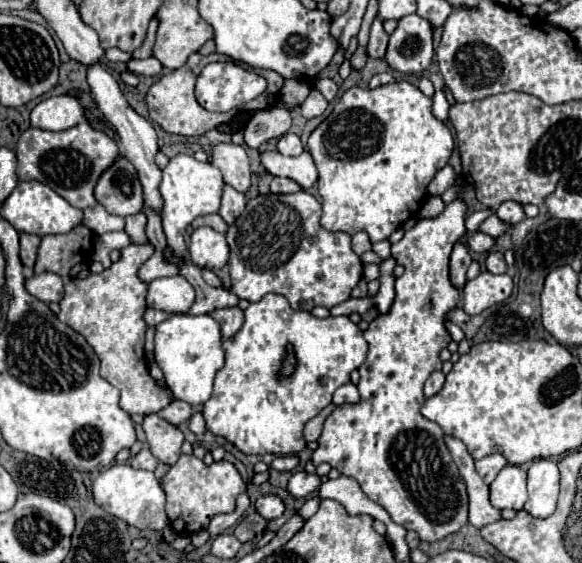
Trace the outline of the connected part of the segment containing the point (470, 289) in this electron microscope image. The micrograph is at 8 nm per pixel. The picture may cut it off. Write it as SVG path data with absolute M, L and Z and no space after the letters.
M490 271L480 273L476 279L466 281L462 289L464 297L464 311L468 315L478 315L484 309L492 307L494 303L500 303L508 299L512 293L512 277L510 275L494 275Z

